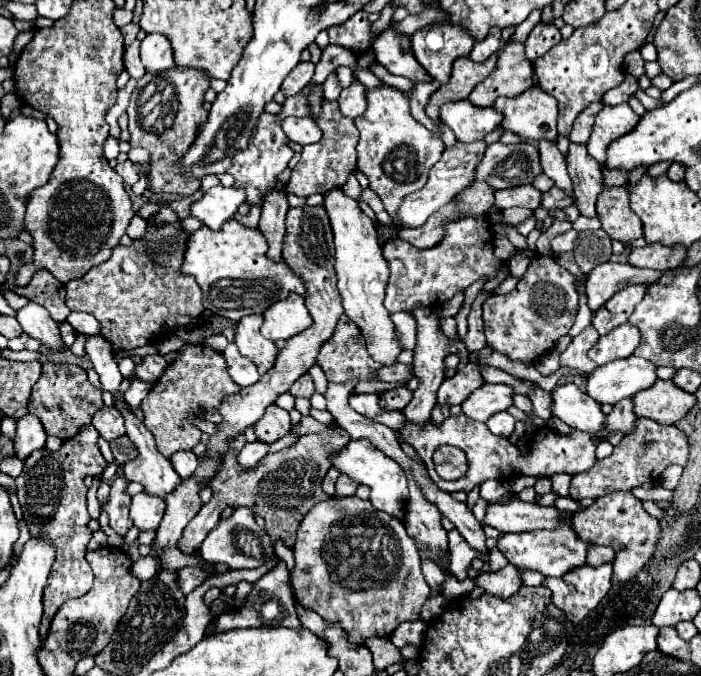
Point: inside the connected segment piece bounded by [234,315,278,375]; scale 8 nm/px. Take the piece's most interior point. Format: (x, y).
(251, 344)

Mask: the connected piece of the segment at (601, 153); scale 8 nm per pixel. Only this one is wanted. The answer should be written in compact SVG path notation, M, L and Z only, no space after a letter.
M620 103L614 107L604 107L596 115L596 123L592 127L592 135L588 141L588 153L598 161L606 161L606 147L612 143L612 139L618 139L626 133L630 133L638 125L640 117L630 109L628 103Z

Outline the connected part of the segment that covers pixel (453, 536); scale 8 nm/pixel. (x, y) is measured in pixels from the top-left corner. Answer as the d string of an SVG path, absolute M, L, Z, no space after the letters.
M448 531L448 547L450 547L450 573L456 575L458 581L464 581L466 569L470 567L474 555L474 549L470 549L470 545L466 543L466 539L462 539L462 535L458 535L458 531Z

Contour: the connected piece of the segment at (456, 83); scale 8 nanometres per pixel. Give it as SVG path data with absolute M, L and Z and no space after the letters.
M498 51L494 55L490 55L486 61L482 63L474 63L470 61L468 57L460 57L454 61L454 67L452 67L452 77L446 85L438 87L428 105L426 105L426 115L436 119L438 117L438 111L444 103L450 103L450 101L462 101L462 99L468 99L472 87L486 79L494 67L496 67L496 59L498 59Z

